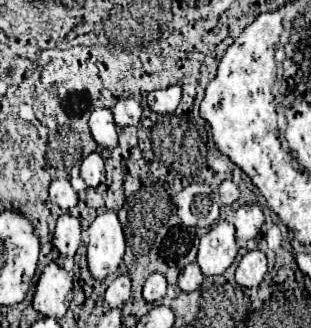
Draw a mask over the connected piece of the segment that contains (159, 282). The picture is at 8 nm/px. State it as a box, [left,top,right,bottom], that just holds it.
[144,273,166,303]

